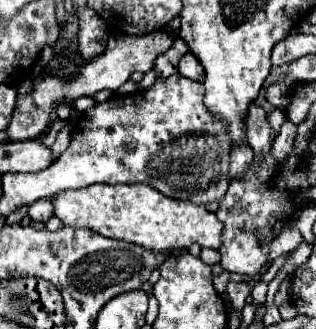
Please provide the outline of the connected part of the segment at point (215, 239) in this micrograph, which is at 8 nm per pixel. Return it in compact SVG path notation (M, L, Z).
M90 184L78 190L58 192L52 198L54 216L68 226L84 226L106 238L118 238L132 244L140 244L152 252L182 250L198 242L202 248L220 248L222 244L222 222L214 212L192 202L172 200L158 194L146 184Z

